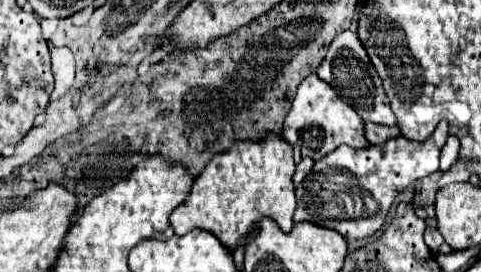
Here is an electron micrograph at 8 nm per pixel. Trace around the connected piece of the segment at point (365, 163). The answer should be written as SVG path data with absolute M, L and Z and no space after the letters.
M441 120L431 138L423 142L397 136L389 138L385 144L369 144L361 150L339 146L317 160L307 178L295 188L297 210L293 220L307 220L325 228L333 228L345 238L371 236L383 226L391 202L401 190L439 170L439 152L447 136L449 124L447 120Z

